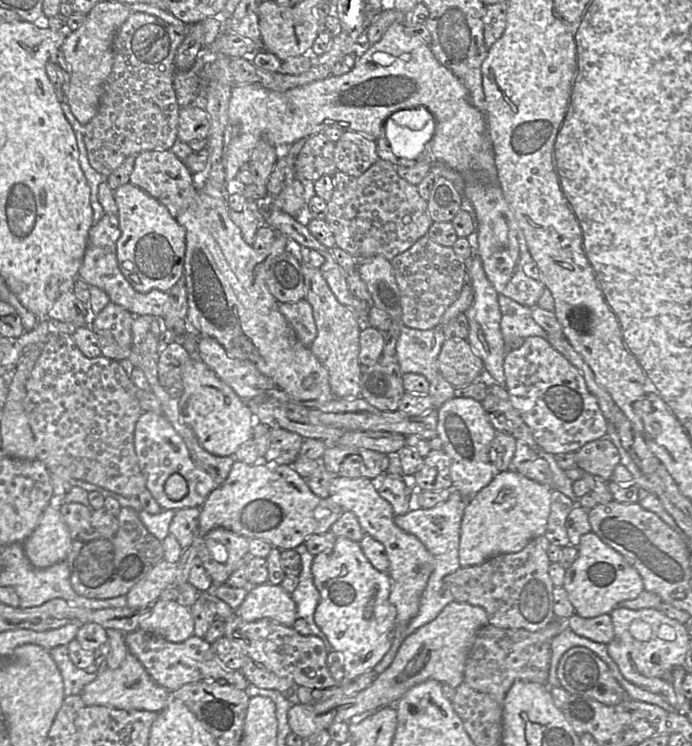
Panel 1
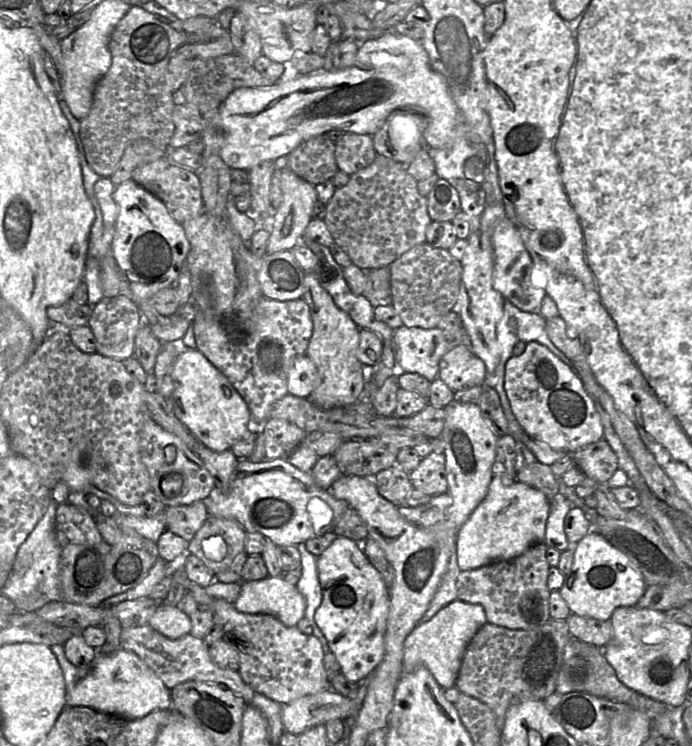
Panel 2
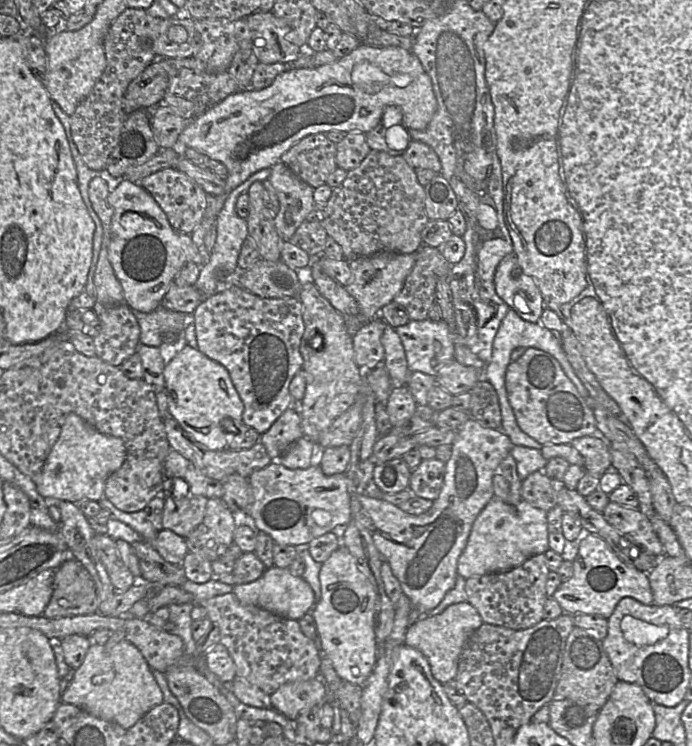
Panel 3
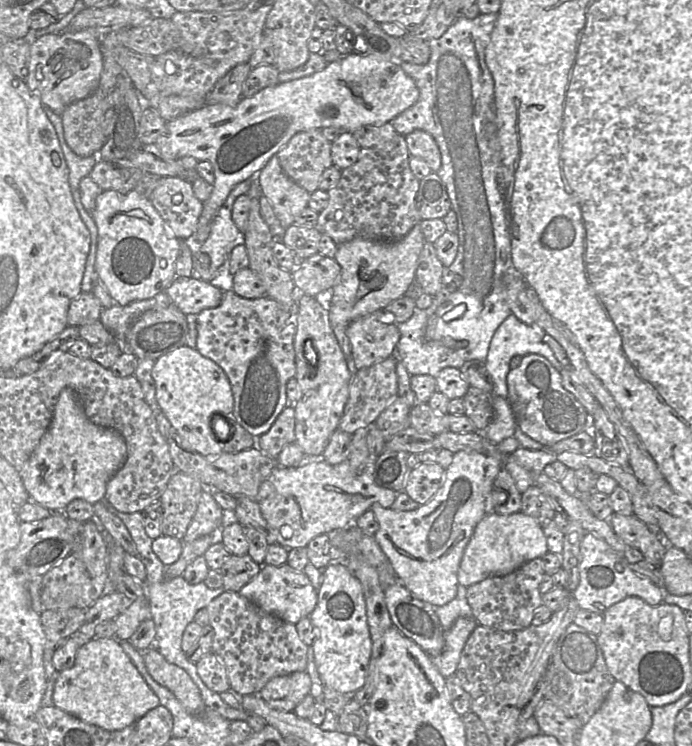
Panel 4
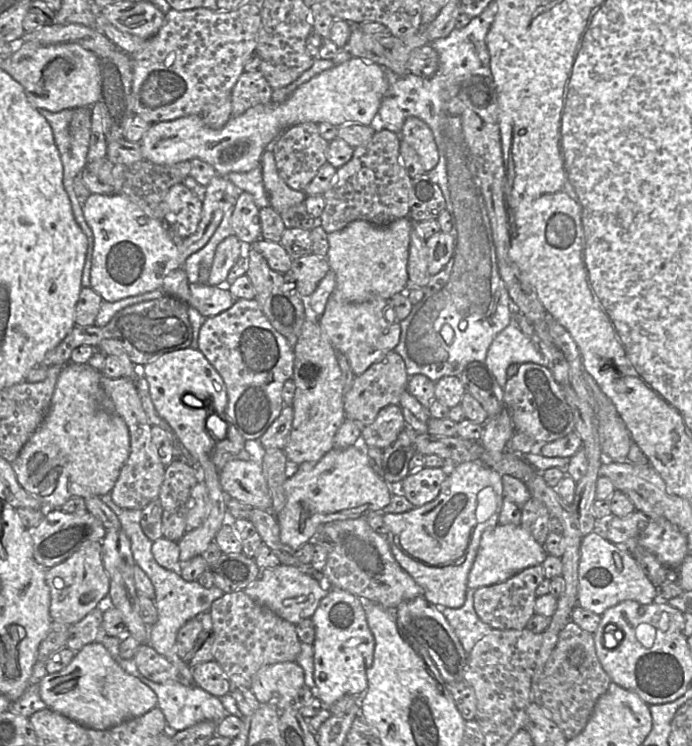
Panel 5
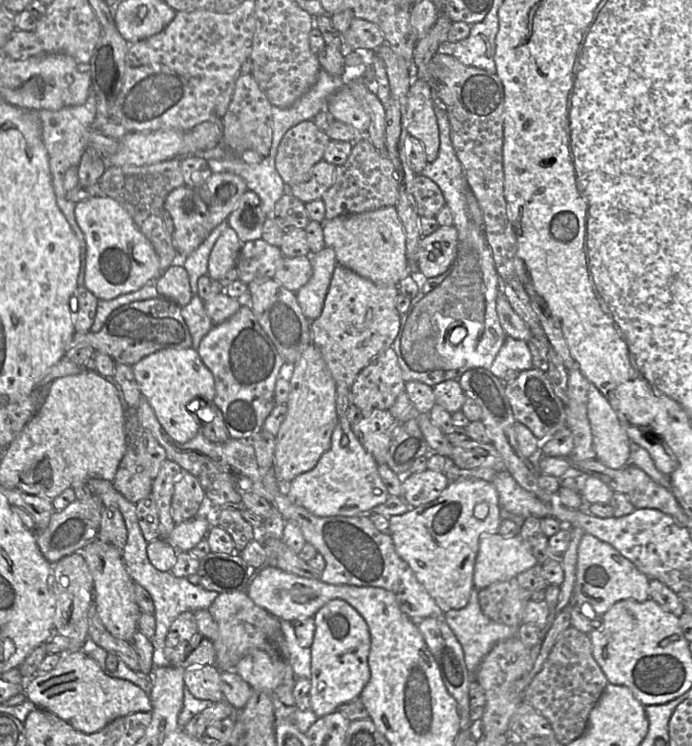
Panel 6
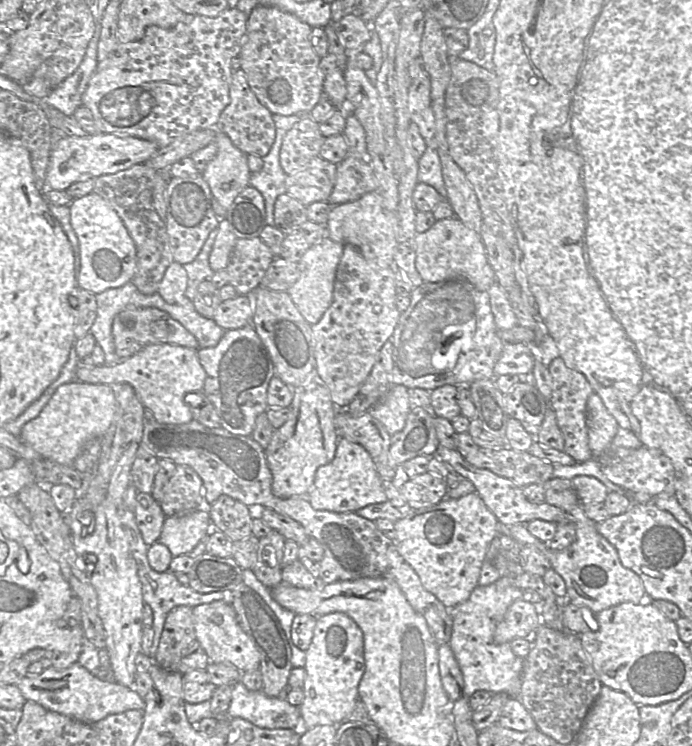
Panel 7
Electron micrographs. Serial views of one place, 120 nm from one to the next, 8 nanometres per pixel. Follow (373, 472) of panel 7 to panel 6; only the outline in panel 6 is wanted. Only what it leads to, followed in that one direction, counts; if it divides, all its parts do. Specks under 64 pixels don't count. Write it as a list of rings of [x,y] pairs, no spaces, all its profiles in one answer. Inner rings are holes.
[[[343,382],[336,383],[337,425],[332,434],[331,446],[312,470],[292,480],[287,493],[294,504],[304,507],[318,517],[370,514],[371,509],[383,504],[389,497],[386,486],[378,474],[377,462],[351,429],[347,419],[349,406],[349,387]]]

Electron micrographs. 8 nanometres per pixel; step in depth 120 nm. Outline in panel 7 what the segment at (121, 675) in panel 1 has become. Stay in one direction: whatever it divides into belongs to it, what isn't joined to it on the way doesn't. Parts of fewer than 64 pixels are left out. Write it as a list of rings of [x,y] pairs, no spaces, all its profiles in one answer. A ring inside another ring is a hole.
[[[76,662],[64,670],[49,667],[38,676],[25,676],[17,684],[26,701],[33,701],[46,709],[83,723],[94,723],[111,714],[127,710],[144,710],[146,703],[139,694],[117,682],[100,680]]]

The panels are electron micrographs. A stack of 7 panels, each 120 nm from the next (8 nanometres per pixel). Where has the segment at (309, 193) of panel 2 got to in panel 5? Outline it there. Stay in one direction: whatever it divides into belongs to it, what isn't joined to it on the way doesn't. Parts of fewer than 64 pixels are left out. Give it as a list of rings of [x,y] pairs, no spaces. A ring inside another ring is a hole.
[[[266,149],[261,157],[263,184],[272,207],[281,213],[291,206],[301,204],[306,199],[304,192],[290,188],[278,174],[272,150]]]

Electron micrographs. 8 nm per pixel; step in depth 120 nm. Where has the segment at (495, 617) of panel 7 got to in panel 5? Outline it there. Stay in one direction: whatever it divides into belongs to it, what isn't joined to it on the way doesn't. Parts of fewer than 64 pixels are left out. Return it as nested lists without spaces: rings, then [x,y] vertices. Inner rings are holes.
[[[468,588],[465,603],[460,608],[437,605],[454,629],[466,654],[469,654],[475,644],[493,630],[478,617],[474,608],[474,592],[475,589]]]

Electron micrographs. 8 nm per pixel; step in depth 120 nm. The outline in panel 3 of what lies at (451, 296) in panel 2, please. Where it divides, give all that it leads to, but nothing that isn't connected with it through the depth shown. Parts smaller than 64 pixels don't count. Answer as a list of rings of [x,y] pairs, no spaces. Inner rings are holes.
[[[423,245],[417,251],[415,264],[406,277],[403,288],[394,298],[394,302],[406,309],[410,320],[428,319],[429,309],[436,300],[437,282],[441,277],[449,276],[451,266],[453,264],[445,259],[439,248]]]

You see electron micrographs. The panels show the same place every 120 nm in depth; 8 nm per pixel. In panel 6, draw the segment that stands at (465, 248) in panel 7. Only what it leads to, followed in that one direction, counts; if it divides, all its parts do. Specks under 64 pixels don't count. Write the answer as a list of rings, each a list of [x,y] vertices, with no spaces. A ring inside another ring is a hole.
[[[454,225],[439,226],[436,231],[420,239],[417,266],[426,278],[446,272],[457,254],[458,231]]]

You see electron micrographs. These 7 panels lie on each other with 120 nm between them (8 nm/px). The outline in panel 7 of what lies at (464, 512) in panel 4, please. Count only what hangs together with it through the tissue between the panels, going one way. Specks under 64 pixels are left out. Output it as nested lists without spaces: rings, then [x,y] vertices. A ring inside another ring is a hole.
[[[472,492],[458,499],[445,498],[438,504],[414,509],[408,505],[398,508],[406,511],[406,517],[394,522],[393,541],[402,558],[418,575],[422,586],[432,593],[448,609],[465,602],[479,584],[480,574],[487,551],[493,539],[498,536],[498,520],[487,508],[481,497]]]

